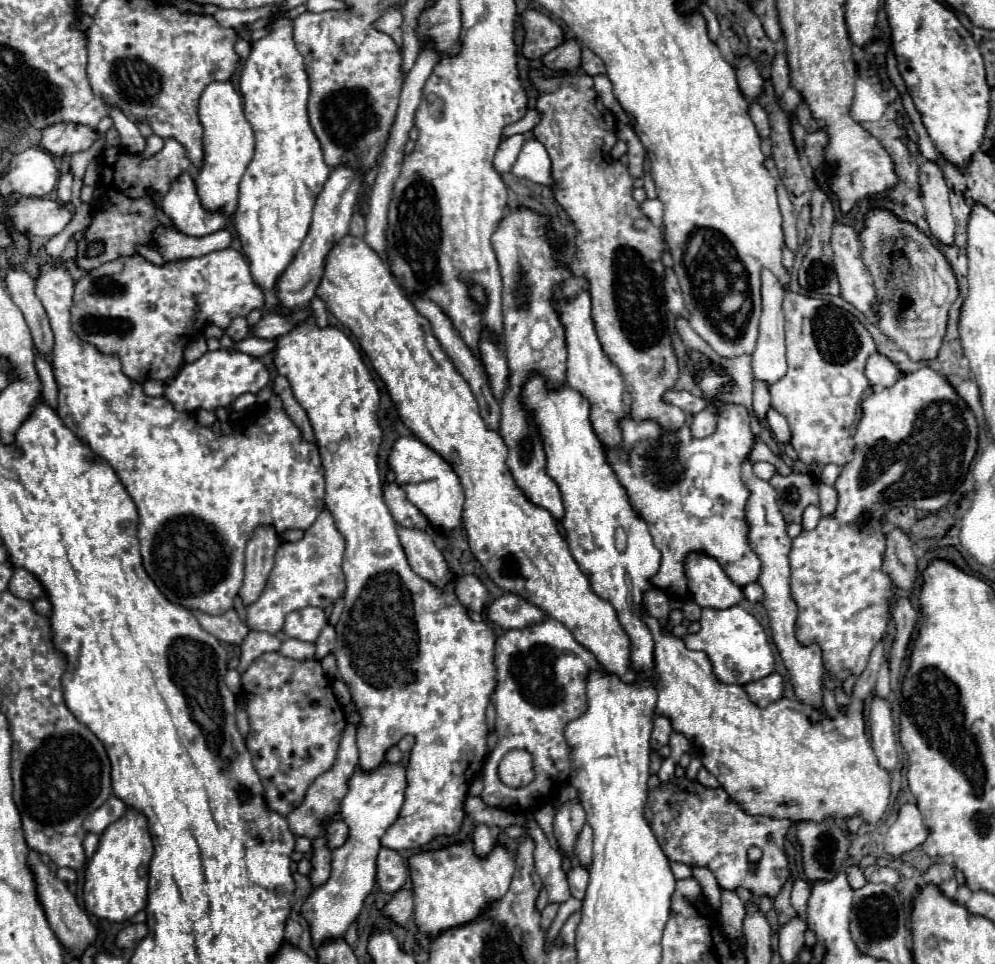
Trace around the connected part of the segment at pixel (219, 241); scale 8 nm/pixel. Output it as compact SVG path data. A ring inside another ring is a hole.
M158 227L154 233L154 239L158 243L158 251L166 261L180 261L190 257L202 257L204 253L220 251L230 247L230 233L226 229L216 231L206 237L188 237L176 229Z

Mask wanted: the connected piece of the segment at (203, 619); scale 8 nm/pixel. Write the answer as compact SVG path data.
M194 611L198 623L202 625L204 631L208 631L210 635L214 635L218 641L222 643L230 643L230 645L242 645L244 637L250 633L248 625L238 617L238 613L226 611L224 615L212 617L212 615L200 615L200 611Z

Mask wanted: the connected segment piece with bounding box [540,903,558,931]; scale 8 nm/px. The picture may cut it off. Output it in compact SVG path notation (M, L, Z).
M546 905L546 909L542 911L542 921L540 921L540 927L542 927L542 931L548 931L548 927L550 927L550 923L554 921L554 917L556 917L556 911L558 911L558 905Z

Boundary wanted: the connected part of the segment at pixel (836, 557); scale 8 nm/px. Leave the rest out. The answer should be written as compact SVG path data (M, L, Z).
M922 367L916 373L908 373L902 375L896 385L886 387L884 391L874 391L872 395L868 395L862 401L862 419L856 427L854 433L854 459L842 469L840 477L834 483L834 489L838 491L838 507L832 515L822 517L818 527L812 531L802 531L794 541L792 541L792 549L790 549L790 595L798 607L798 619L796 619L796 639L800 641L800 645L812 645L818 643L822 649L822 659L824 659L824 667L830 671L830 675L838 681L844 681L846 677L854 675L858 677L864 669L866 669L866 661L870 657L870 651L874 649L874 645L882 639L886 625L888 625L888 615L890 615L890 599L892 599L892 579L888 573L884 573L882 563L884 563L884 553L886 553L886 535L882 531L882 511L876 515L874 509L890 509L894 507L894 503L940 503L940 509L950 501L952 493L962 485L966 473L968 473L968 465L976 455L976 447L978 447L978 427L976 427L976 419L970 411L970 407L958 397L958 393L954 391L954 387L936 371L932 371L930 367Z

